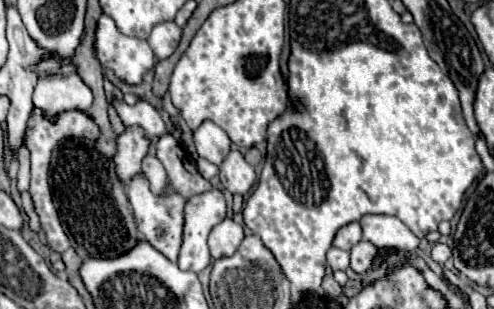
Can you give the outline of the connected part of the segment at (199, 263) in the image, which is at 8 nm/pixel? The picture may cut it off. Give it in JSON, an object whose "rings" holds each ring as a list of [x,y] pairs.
{"rings":[[[206,190],[186,200],[184,236],[178,266],[190,272],[202,272],[212,256],[206,244],[208,232],[226,218],[226,202],[220,190]]]}

